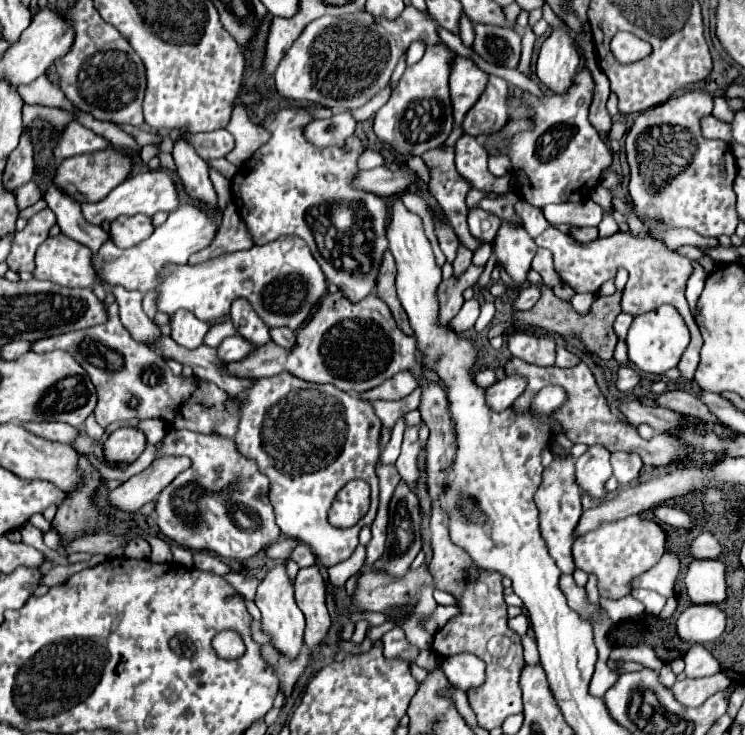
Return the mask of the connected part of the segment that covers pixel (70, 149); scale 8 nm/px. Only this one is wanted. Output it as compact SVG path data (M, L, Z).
M70 122L66 130L60 134L60 140L54 148L54 156L58 160L78 156L78 154L88 154L88 152L98 152L110 148L110 142L92 130L84 128L78 122Z

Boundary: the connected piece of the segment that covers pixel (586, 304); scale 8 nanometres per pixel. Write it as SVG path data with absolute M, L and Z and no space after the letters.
M576 294L570 302L572 302L572 306L576 308L576 312L580 312L580 314L586 314L588 310L590 310L590 306L592 306L592 302L594 302L594 294Z

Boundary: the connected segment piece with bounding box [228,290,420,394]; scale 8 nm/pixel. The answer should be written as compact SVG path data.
M338 290L320 300L318 310L296 330L296 344L290 350L268 342L248 358L228 364L228 372L240 378L262 378L288 372L306 382L328 382L348 394L362 394L380 386L384 376L394 376L398 370L418 372L420 368L414 360L416 348L416 338L402 334L388 304L376 294L360 302L350 302Z

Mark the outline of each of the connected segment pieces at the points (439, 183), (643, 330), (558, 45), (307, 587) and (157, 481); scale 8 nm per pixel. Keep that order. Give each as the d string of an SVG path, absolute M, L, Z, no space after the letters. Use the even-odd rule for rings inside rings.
M436 148L436 150L428 150L424 156L422 156L424 164L428 166L428 174L430 174L430 182L428 182L428 188L430 188L430 194L438 200L440 208L444 210L446 218L452 222L454 226L454 232L458 234L460 242L464 242L464 246L468 250L476 250L482 246L482 242L478 238L474 238L468 230L468 224L466 224L466 216L468 216L468 206L466 206L466 194L472 189L472 185L468 180L464 180L458 172L456 172L456 166L454 166L454 154L452 154L452 148Z
M660 306L652 312L636 316L628 330L628 336L626 336L630 362L640 372L648 372L648 374L664 374L666 370L678 366L680 356L686 350L688 342L690 342L688 328L684 324L684 320L680 318L678 310L672 306Z
M560 28L546 38L542 44L536 74L554 94L566 94L574 84L574 76L580 64L580 52L574 40Z
M318 566L300 568L294 580L296 604L306 616L304 642L308 648L318 648L330 628L330 614L326 608L326 582Z
M160 458L144 472L132 476L108 494L110 506L124 512L138 512L146 502L152 502L180 470L188 468L188 458Z

